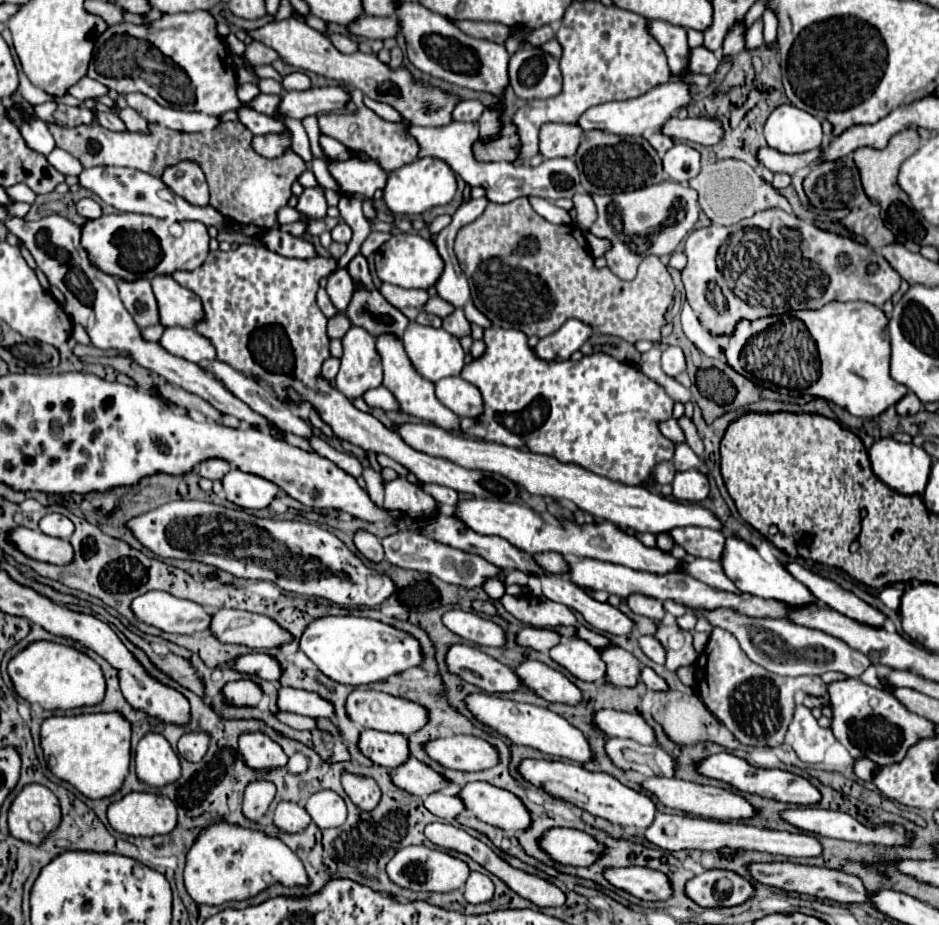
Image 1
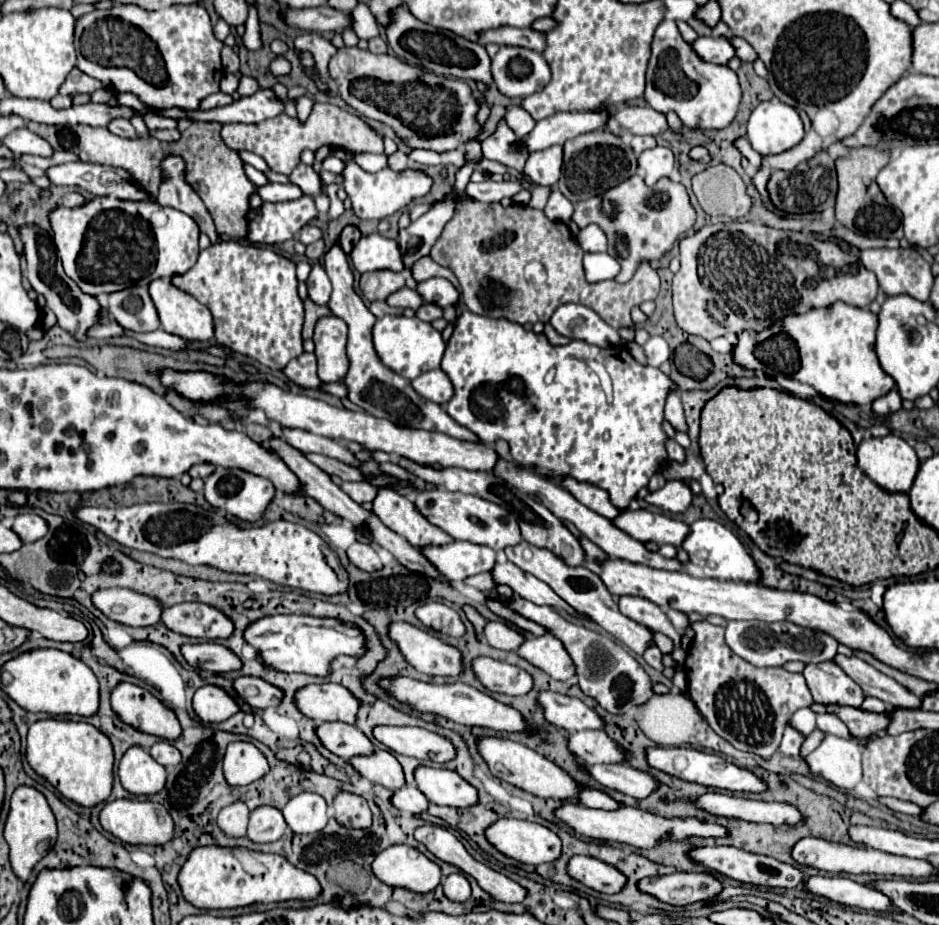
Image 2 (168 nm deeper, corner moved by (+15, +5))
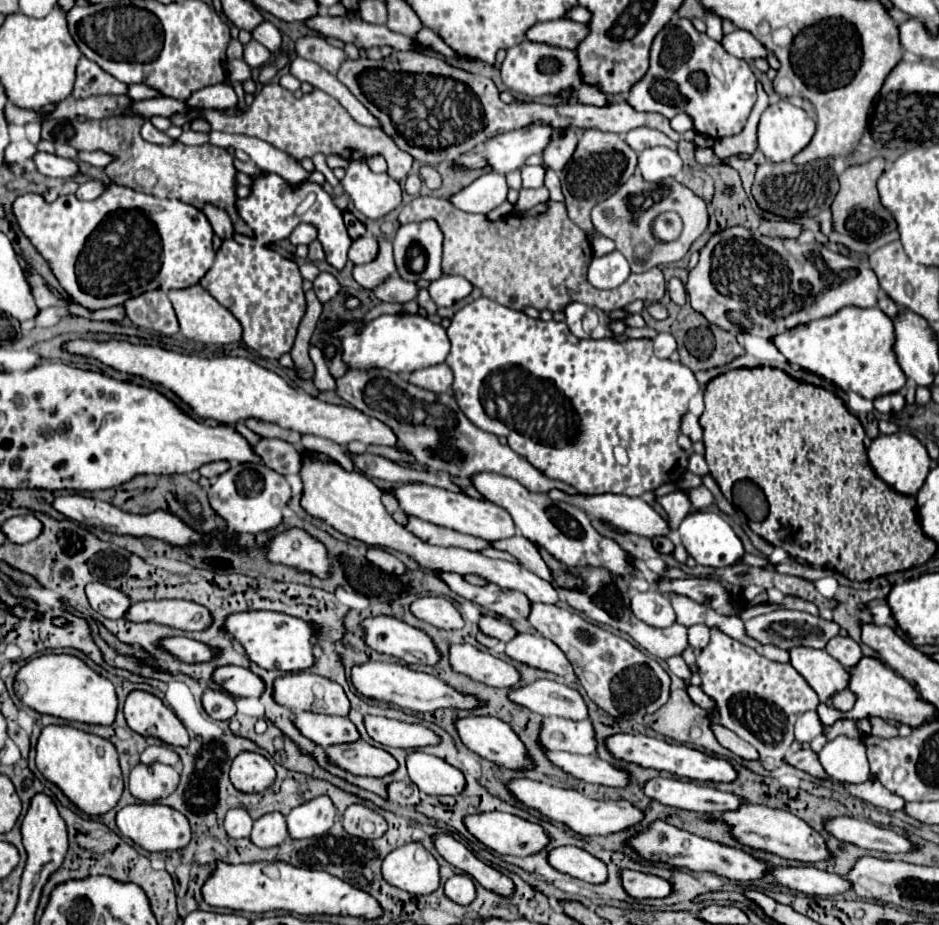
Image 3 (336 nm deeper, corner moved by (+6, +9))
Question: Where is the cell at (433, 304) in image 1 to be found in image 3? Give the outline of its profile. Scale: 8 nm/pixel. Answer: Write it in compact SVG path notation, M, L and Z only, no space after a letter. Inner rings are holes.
M391 276L391 278L383 280L377 288L373 288L373 294L381 302L399 302L399 304L415 300L417 292L419 290L417 290L417 286L413 282L401 280L399 276Z

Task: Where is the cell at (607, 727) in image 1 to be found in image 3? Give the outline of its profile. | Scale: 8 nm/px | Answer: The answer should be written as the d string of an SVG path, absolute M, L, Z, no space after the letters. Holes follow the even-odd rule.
M535 680L533 684L511 688L507 696L511 702L541 716L561 716L569 720L587 718L583 696L577 690L553 680Z

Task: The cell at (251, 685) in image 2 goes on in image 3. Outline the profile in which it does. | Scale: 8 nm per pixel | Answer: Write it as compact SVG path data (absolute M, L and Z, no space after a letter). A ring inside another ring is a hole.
M241 666L215 668L215 672L211 674L211 680L233 696L255 696L257 698L265 690L263 680L251 670L241 668Z

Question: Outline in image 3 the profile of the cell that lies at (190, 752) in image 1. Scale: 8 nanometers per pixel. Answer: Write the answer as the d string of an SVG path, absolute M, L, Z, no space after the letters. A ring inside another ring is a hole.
M149 746L139 754L139 762L143 764L153 764L153 762L161 762L161 764L169 764L175 766L179 762L179 756L169 748L169 746Z

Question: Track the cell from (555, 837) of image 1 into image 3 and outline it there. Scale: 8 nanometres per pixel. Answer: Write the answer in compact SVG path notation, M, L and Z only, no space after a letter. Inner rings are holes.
M481 812L465 816L465 828L497 854L529 856L545 848L549 842L539 824L507 812Z

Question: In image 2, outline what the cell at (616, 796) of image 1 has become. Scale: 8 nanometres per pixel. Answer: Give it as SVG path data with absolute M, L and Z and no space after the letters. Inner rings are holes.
M482 738L478 742L478 750L480 750L482 758L486 760L486 764L490 766L490 772L496 778L500 778L500 780L504 780L512 786L518 786L518 788L522 788L522 790L526 790L534 796L550 798L550 800L562 800L562 802L576 798L586 808L600 808L600 810L616 810L616 808L624 806L624 804L620 804L618 800L614 800L612 796L608 796L606 792L602 792L598 788L578 784L558 764L552 764L548 758L540 756L538 752L526 748L520 742L514 742L514 740L508 740L508 738Z

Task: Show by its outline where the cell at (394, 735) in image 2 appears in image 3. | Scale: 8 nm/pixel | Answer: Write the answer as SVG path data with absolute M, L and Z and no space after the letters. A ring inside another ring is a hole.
M365 716L363 724L367 734L383 746L417 750L439 742L439 736L421 724L405 724L383 716Z

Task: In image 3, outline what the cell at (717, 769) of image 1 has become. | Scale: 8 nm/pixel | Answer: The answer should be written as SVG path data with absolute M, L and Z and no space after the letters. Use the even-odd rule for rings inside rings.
M613 734L605 740L605 746L609 754L617 760L625 760L643 768L653 768L659 772L669 772L681 778L691 778L691 780L707 780L707 782L733 782L737 778L737 772L727 760L713 758L709 754L703 754L695 748L689 748L685 744L669 744L659 738L649 738L643 734Z

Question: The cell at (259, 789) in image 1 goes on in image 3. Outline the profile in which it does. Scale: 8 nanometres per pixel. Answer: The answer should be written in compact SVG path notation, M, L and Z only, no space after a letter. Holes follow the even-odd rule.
M233 808L227 812L225 818L225 830L231 838L247 838L251 834L253 820L243 808Z

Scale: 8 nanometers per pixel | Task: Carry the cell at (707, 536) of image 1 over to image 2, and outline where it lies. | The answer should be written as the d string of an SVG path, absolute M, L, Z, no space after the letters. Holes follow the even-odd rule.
M644 508L640 510L624 510L614 524L626 534L634 536L640 542L656 542L656 544L672 544L680 546L684 536L688 536L688 524L680 520L672 520L664 514L654 514Z

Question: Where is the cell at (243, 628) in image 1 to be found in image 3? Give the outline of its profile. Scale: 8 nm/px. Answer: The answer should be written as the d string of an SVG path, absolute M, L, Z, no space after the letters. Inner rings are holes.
M143 600L133 602L125 612L129 622L157 622L179 630L203 630L211 624L207 608L189 600Z

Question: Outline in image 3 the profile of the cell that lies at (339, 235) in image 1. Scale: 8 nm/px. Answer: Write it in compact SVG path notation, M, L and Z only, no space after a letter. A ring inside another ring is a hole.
M299 224L289 236L291 244L295 244L295 246L297 244L311 244L315 238L317 238L317 230L311 224Z

